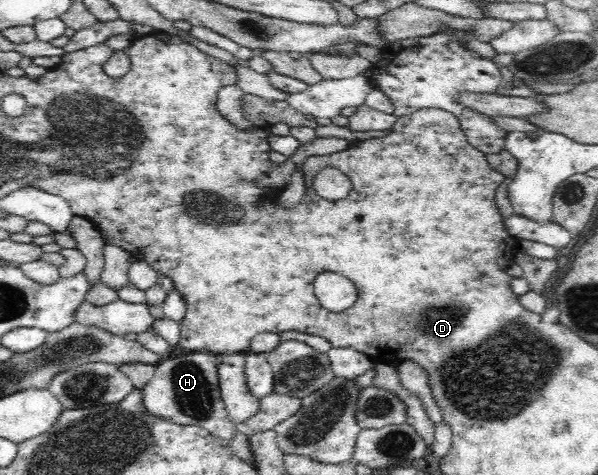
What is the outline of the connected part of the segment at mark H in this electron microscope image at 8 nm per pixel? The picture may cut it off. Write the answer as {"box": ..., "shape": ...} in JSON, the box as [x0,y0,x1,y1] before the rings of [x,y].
{"box":[142,351,238,441],"shape":[[[196,351],[156,364],[154,377],[143,387],[142,395],[145,408],[160,419],[202,427],[226,441],[238,433],[237,423],[230,421],[221,396],[215,354]]]}

